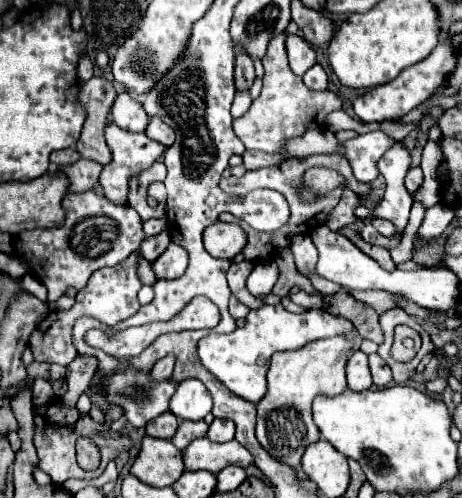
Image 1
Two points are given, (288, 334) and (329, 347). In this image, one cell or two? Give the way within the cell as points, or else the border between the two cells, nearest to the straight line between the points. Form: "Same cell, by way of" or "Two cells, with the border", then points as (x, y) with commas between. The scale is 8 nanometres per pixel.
Two cells, with the border (267, 385), (269, 363), (271, 357), (276, 352), (294, 351), (303, 348), (308, 342), (315, 342), (324, 338), (334, 336), (350, 337)

